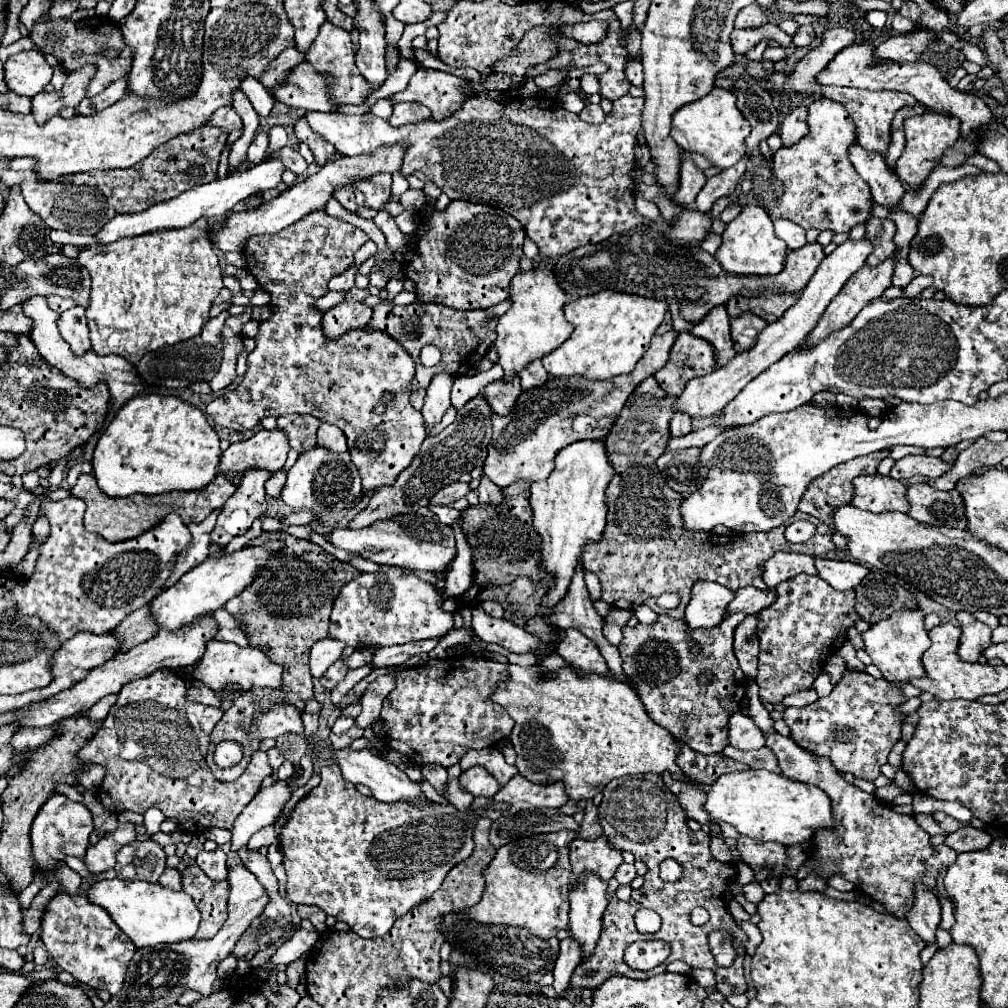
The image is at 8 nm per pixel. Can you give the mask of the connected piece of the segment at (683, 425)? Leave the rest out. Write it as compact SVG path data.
M674 414L672 422L670 422L670 434L672 436L682 436L682 434L688 434L690 430L692 430L690 418L686 414Z

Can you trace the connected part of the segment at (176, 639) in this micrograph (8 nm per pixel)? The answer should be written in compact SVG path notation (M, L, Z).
M210 614L206 618L198 618L198 622L194 622L192 628L182 630L180 634L172 634L168 630L158 632L154 638L134 646L134 650L128 650L126 654L120 654L116 658L110 658L108 662L104 662L102 666L96 666L94 670L90 670L90 674L80 680L78 684L74 684L72 688L44 700L44 702L36 702L36 704L28 704L24 708L20 708L18 712L18 722L16 724L24 724L24 726L36 726L36 728L44 728L50 724L56 724L62 718L68 716L76 716L80 710L94 706L100 698L104 698L106 694L118 694L120 688L124 684L128 684L134 678L144 678L146 674L158 670L158 668L184 668L184 666L192 666L196 664L204 650L206 650L206 642L210 638L214 638L216 634L216 622L214 618L210 618Z

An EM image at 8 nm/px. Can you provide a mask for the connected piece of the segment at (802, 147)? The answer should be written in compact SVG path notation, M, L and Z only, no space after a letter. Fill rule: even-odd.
M818 98L808 106L810 132L794 146L780 148L774 154L772 176L768 190L758 194L756 200L766 208L772 220L786 218L802 228L850 232L854 226L864 224L870 214L870 186L854 170L846 148L856 142L854 122L848 118L840 102ZM782 184L782 196L776 196L776 186Z

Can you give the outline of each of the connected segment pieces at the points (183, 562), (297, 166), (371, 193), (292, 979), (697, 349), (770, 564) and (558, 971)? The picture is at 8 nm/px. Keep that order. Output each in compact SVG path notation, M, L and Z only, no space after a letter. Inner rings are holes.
M222 508L212 510L212 512L206 516L206 520L202 520L202 522L198 522L198 524L188 524L188 528L190 528L190 532L192 532L192 542L190 542L190 546L178 556L178 562L176 562L176 566L174 566L174 574L172 574L170 580L166 582L166 588L174 586L188 570L192 570L194 566L202 564L202 560L210 556L210 550L208 550L208 548L210 548L210 532L212 532L212 528L214 528L214 522L216 522L216 516L220 514L220 510L222 510Z
M284 146L284 148L280 148L280 150L276 150L274 154L270 154L272 158L278 158L288 170L292 170L294 174L302 174L302 172L306 172L306 168L308 168L308 164L306 164L306 160L300 156L300 152L298 150L294 150L292 146Z
M374 174L374 178L358 178L354 186L364 192L366 196L366 206L380 210L388 198L390 198L390 184L392 184L392 174Z
M292 962L286 968L286 976L288 976L288 986L296 988L300 984L300 976L304 974L304 962Z
M690 332L678 334L668 364L654 374L656 382L664 392L670 396L682 394L688 380L696 376L704 376L714 372L716 368L716 354L714 346L704 338L698 338Z
M778 552L766 564L762 578L770 588L776 588L780 582L794 578L796 574L816 574L814 556L794 554L794 552Z
M574 938L560 942L560 956L554 966L554 984L556 992L566 992L570 988L570 976L574 968L582 962L582 950Z

